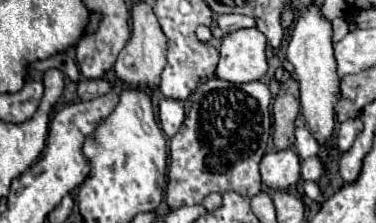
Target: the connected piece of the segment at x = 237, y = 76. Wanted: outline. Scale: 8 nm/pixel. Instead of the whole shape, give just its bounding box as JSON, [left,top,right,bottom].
[217,28,267,84]

